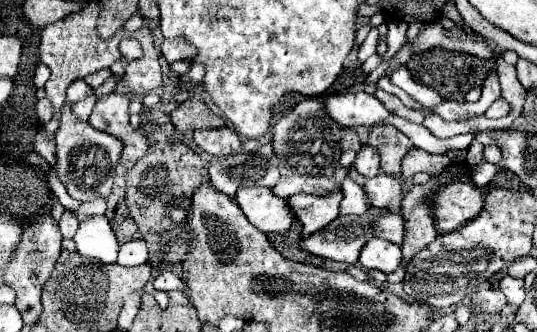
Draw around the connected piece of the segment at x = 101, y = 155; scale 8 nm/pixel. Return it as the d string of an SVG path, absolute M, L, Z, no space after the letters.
M70 108L62 112L62 122L56 132L56 174L72 198L88 202L104 198L104 192L112 192L114 172L120 154L122 154L120 140L92 128L88 122L78 120Z

